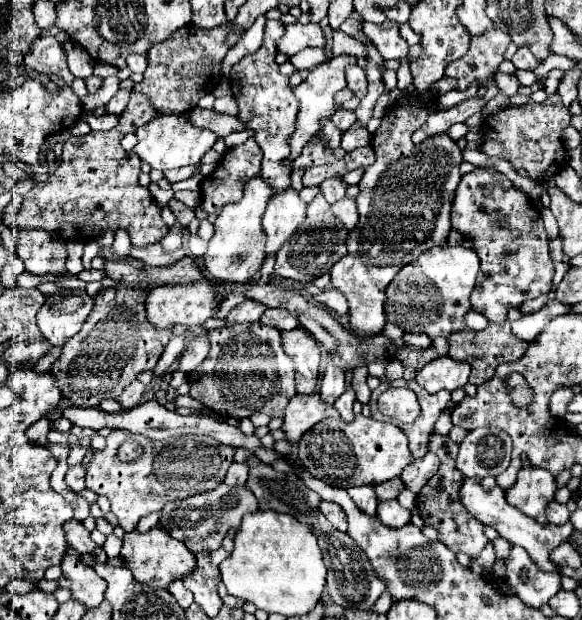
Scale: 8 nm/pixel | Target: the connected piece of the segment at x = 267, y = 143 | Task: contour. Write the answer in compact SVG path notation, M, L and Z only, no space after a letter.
M266 21L264 43L258 51L240 59L230 71L232 95L238 103L238 117L246 123L248 129L254 131L254 139L258 141L264 159L262 159L262 179L274 187L274 191L282 191L290 185L290 167L282 165L288 157L290 149L286 139L296 131L296 113L298 99L292 93L290 81L280 73L280 65L276 63L276 43L282 39L284 23L282 21Z

